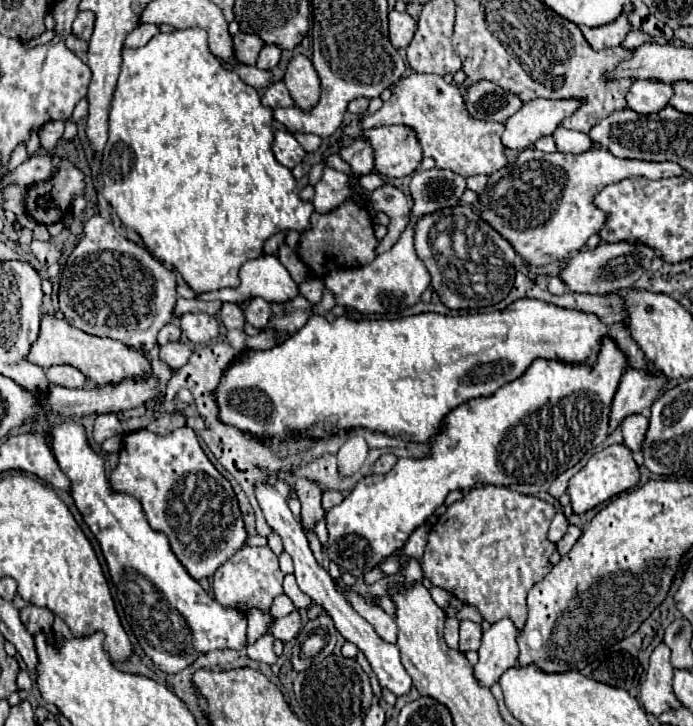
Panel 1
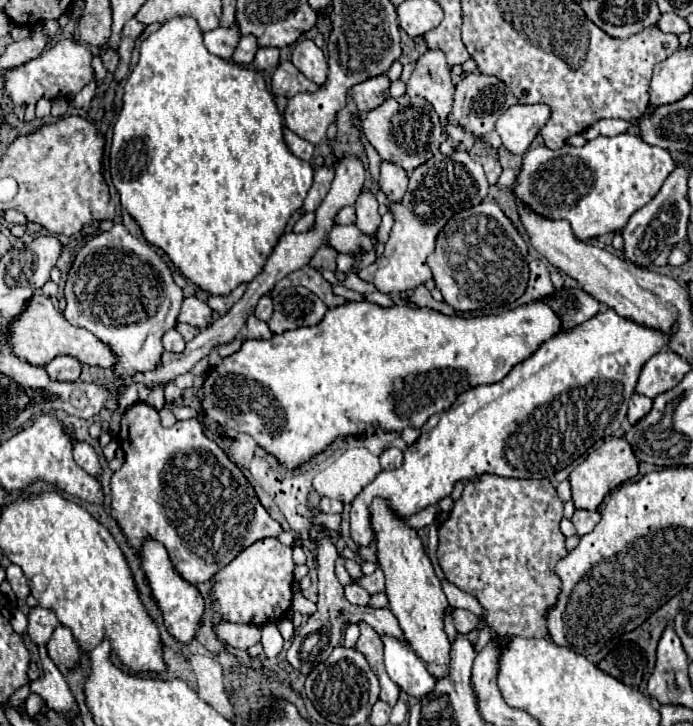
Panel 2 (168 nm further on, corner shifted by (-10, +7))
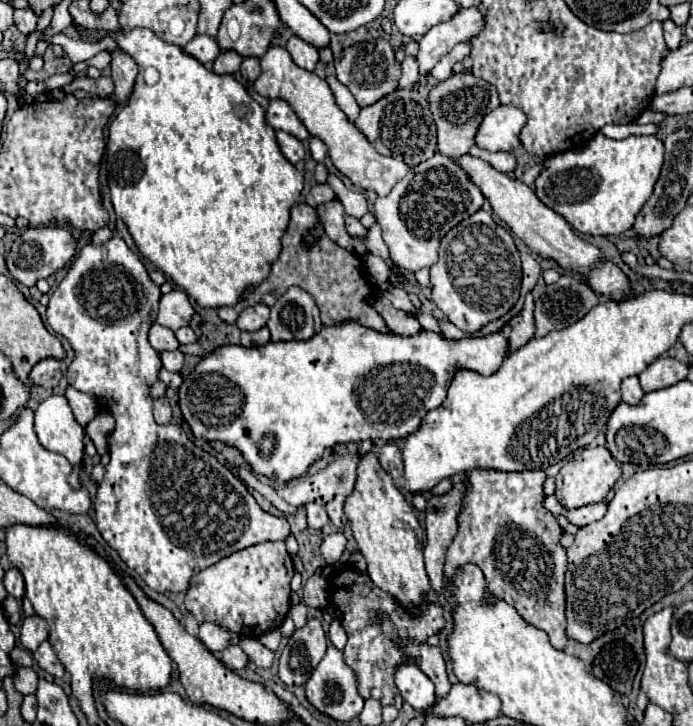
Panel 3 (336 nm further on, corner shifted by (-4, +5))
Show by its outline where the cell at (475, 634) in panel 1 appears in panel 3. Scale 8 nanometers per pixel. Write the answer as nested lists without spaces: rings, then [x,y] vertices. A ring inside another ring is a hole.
[[[350,565],[334,569],[328,575],[328,599],[330,607],[338,613],[340,623],[346,629],[348,643],[344,647],[344,661],[356,673],[358,693],[368,699],[374,697],[382,705],[392,705],[398,689],[394,683],[394,671],[402,663],[414,663],[406,659],[402,651],[398,651],[398,643],[394,643],[394,635],[398,639],[414,639],[414,643],[426,643],[430,635],[436,635],[444,629],[444,611],[440,605],[432,601],[422,603],[422,611],[412,615],[398,601],[390,599],[386,591],[374,587],[366,571],[358,571]]]

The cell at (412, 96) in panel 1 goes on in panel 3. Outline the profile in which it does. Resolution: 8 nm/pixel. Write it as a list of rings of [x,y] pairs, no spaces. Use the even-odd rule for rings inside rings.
[[[478,7],[460,9],[450,21],[438,23],[426,35],[420,37],[420,51],[416,55],[420,67],[420,83],[426,81],[428,71],[436,61],[446,55],[454,45],[470,41],[474,35],[482,33],[482,11]]]

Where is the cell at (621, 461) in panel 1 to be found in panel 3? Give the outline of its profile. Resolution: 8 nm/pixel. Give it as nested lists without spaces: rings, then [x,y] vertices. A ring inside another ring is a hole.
[[[584,447],[572,453],[568,463],[558,471],[556,475],[556,499],[560,501],[562,507],[572,509],[572,507],[584,507],[588,503],[600,503],[606,499],[608,491],[614,487],[614,483],[620,479],[622,469],[610,455],[606,447]]]

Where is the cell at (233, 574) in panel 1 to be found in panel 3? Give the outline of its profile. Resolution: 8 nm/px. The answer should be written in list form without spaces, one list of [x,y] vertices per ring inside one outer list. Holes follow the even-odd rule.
[[[282,541],[258,543],[198,571],[190,579],[184,605],[198,623],[210,621],[242,637],[262,637],[266,631],[278,629],[288,615],[292,575],[294,563]]]

